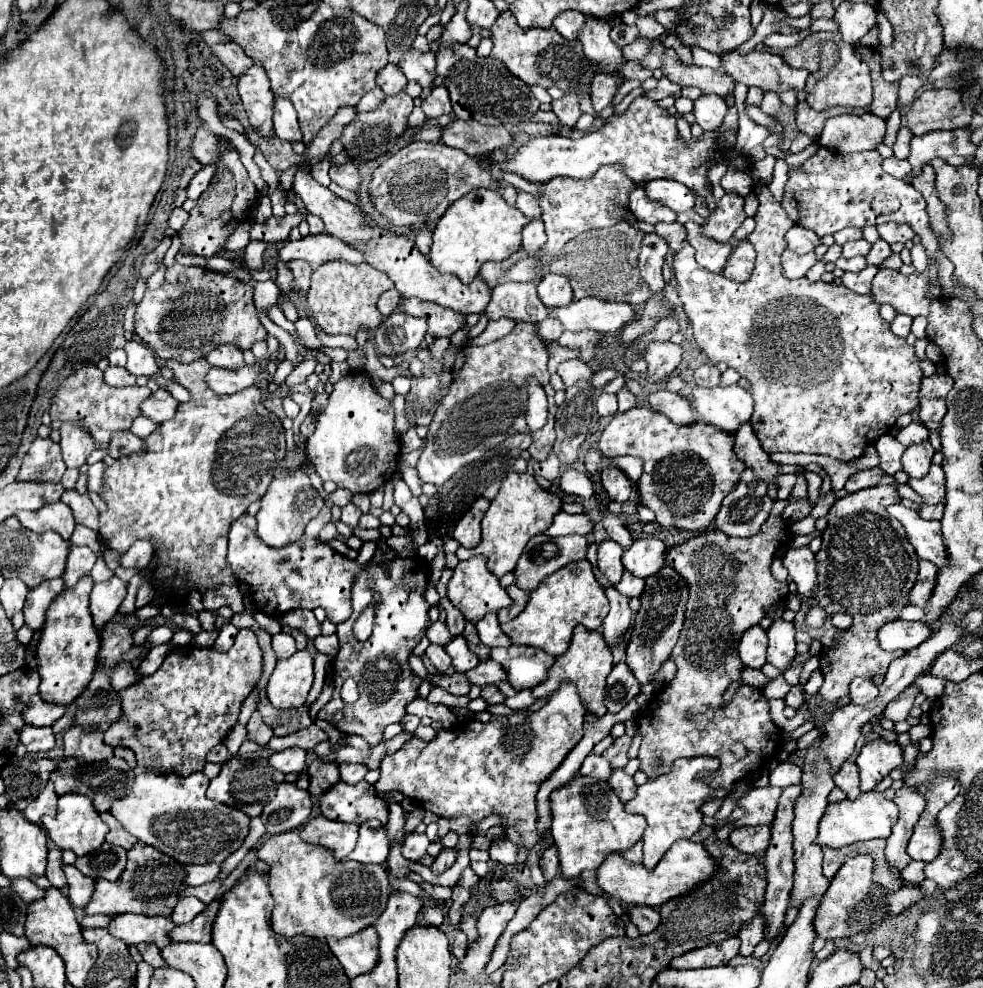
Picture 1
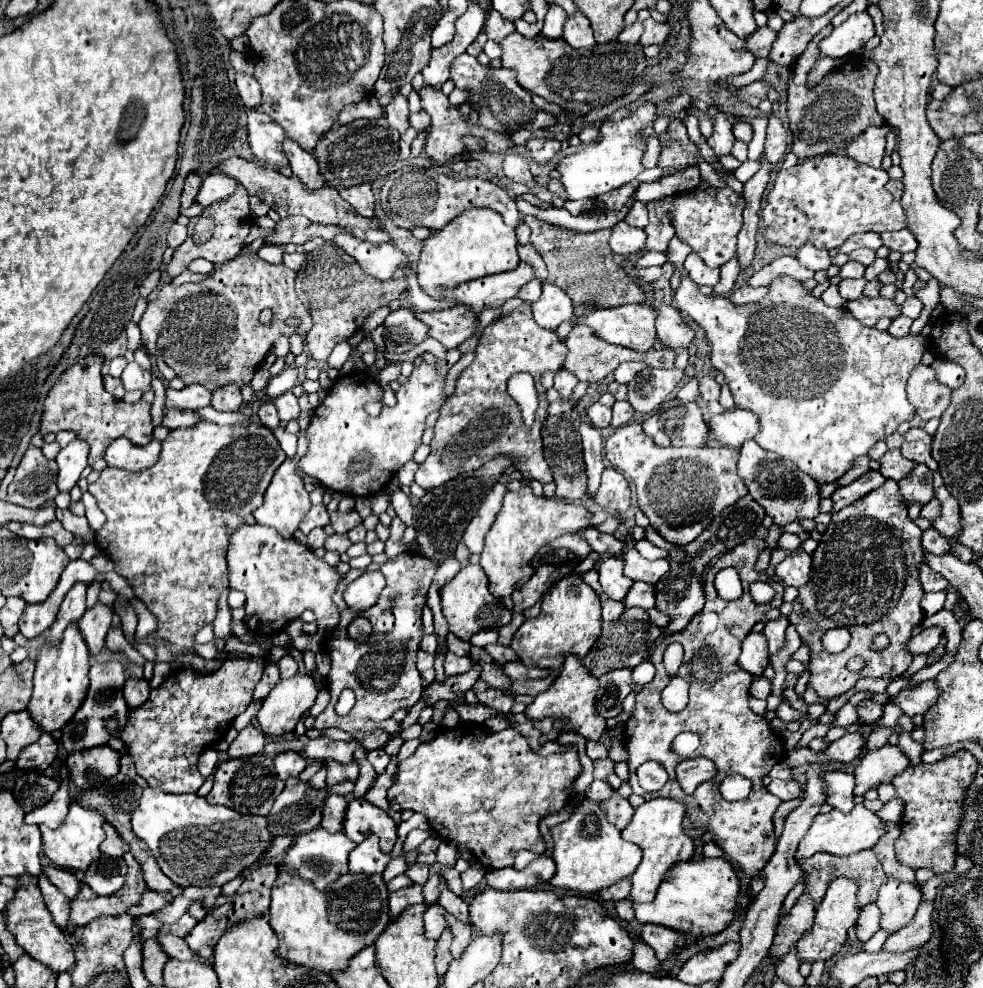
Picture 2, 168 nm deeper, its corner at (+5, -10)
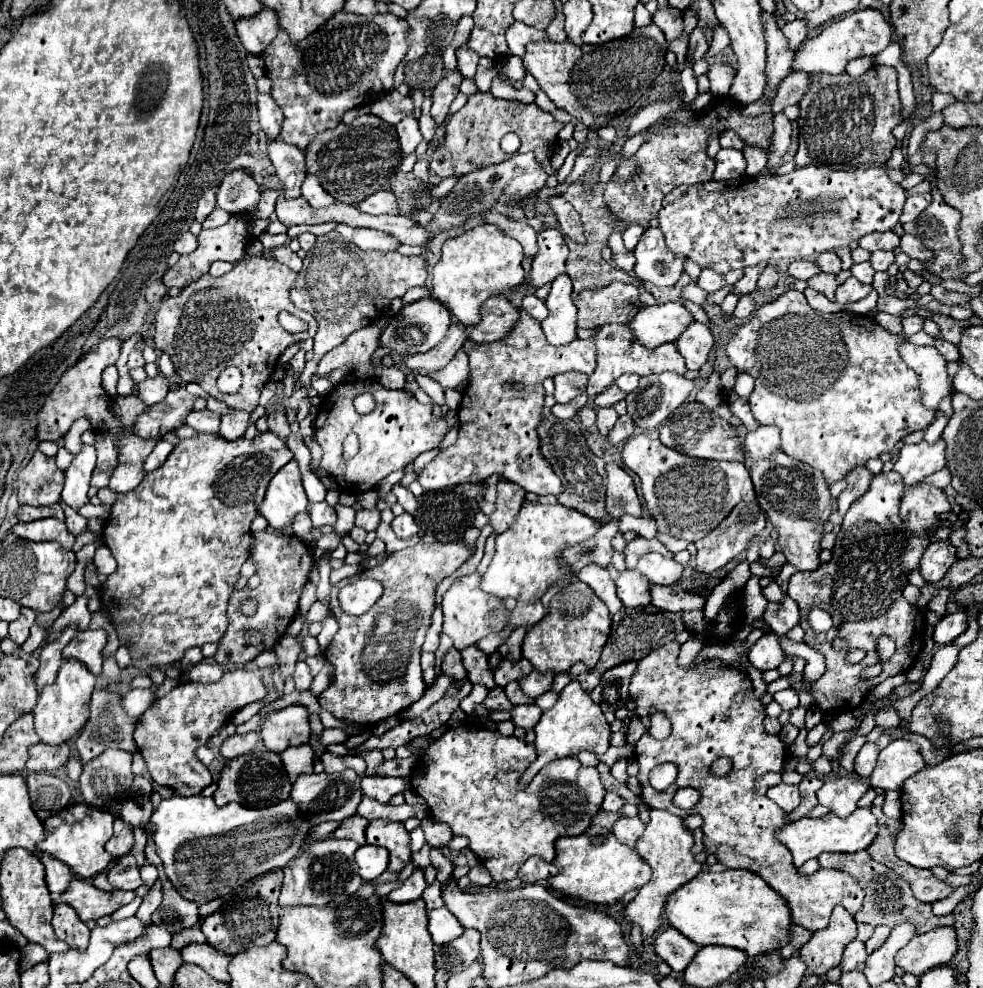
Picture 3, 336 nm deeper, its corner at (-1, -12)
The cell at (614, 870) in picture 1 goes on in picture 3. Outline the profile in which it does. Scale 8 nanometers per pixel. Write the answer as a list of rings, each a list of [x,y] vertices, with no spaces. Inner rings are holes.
[[[702,870],[696,878],[692,878],[668,896],[666,918],[670,926],[674,926],[678,932],[682,932],[700,946],[732,946],[748,952],[748,956],[758,956],[762,952],[770,952],[784,946],[788,942],[790,928],[790,910],[786,902],[782,902],[782,898],[758,874],[750,870],[724,870],[718,874]]]

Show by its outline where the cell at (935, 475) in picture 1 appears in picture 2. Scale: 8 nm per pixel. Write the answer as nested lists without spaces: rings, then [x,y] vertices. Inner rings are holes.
[[[946,486],[936,490],[936,498],[942,504],[942,516],[936,518],[932,524],[934,528],[944,534],[946,538],[954,540],[960,534],[960,508],[958,508],[958,500],[946,490]]]

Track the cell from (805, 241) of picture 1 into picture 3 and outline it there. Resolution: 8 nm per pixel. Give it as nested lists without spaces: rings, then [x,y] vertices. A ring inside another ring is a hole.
[[[822,252],[822,254],[816,258],[816,266],[818,266],[822,272],[838,274],[838,272],[840,272],[840,258],[838,258],[836,252]]]

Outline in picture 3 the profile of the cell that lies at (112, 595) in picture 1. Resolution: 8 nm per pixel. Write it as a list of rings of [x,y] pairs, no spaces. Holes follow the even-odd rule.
[[[98,628],[98,630],[84,630],[78,632],[78,636],[74,636],[74,640],[70,640],[70,644],[64,648],[62,656],[64,658],[76,658],[80,662],[84,662],[88,666],[88,670],[92,674],[100,674],[102,672],[102,650],[106,646],[108,634]]]

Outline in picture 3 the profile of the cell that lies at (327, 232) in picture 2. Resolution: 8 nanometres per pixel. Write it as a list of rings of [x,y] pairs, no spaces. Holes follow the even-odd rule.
[[[338,224],[336,230],[338,230],[338,234],[342,238],[346,238],[352,244],[356,244],[364,252],[370,252],[370,250],[392,252],[392,250],[398,248],[398,240],[394,240],[392,236],[388,236],[384,232],[378,232],[378,230],[352,228],[352,226],[346,226],[346,224]]]

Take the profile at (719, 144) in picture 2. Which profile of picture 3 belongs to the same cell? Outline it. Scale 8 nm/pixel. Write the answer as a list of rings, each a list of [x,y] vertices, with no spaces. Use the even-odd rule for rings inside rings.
[[[722,148],[716,154],[716,170],[712,174],[714,180],[732,180],[742,176],[746,170],[746,160],[742,156],[742,150],[736,148]]]

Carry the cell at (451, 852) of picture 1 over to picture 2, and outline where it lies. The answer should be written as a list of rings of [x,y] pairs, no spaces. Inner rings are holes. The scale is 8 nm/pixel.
[[[432,874],[432,876],[428,878],[428,882],[424,884],[424,888],[422,888],[422,892],[424,892],[424,904],[426,904],[426,906],[438,902],[438,894],[440,894],[438,888],[440,888],[440,878],[438,878],[436,874]]]

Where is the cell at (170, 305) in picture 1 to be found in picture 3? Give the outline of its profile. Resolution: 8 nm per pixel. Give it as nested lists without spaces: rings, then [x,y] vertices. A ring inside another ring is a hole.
[[[244,256],[240,262],[234,264],[234,268],[220,276],[214,278],[210,274],[204,274],[202,278],[198,278],[196,282],[188,284],[178,296],[166,296],[160,302],[160,308],[156,312],[156,332],[154,332],[154,346],[160,352],[166,352],[178,372],[178,376],[182,378],[182,382],[196,382],[198,386],[202,386],[204,392],[208,392],[210,396],[214,396],[216,400],[226,402],[230,408],[238,408],[238,410],[246,410],[252,412],[258,404],[260,398],[260,390],[262,386],[270,380],[280,354],[296,342],[302,342],[306,338],[314,338],[318,332],[318,322],[314,320],[314,316],[310,316],[308,312],[300,310],[298,306],[294,306],[290,302],[290,288],[294,284],[294,278],[298,278],[298,274],[294,270],[290,270],[286,264],[280,264],[276,260],[268,260],[262,256]],[[286,310],[302,320],[308,322],[308,332],[302,334],[290,334],[286,332],[280,324],[278,324],[278,314]],[[226,366],[236,366],[240,368],[244,380],[242,386],[236,394],[222,394],[216,388],[216,378],[220,374],[220,370],[224,370]]]

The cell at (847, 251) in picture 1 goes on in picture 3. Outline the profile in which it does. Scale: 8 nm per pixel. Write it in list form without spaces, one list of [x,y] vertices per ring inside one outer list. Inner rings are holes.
[[[876,250],[870,256],[870,264],[874,270],[888,270],[888,266],[894,262],[894,252],[884,252],[884,250]]]

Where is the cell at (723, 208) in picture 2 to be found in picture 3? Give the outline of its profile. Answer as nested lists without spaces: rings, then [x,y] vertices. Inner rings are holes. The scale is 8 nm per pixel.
[[[860,164],[854,170],[834,170],[830,166],[802,166],[786,176],[742,176],[726,182],[700,182],[678,186],[668,192],[658,212],[660,230],[664,232],[666,246],[692,258],[702,268],[712,268],[718,274],[726,274],[736,268],[754,266],[762,260],[812,260],[814,254],[850,246],[864,234],[888,232],[900,222],[906,194],[900,184],[892,182],[878,164]]]

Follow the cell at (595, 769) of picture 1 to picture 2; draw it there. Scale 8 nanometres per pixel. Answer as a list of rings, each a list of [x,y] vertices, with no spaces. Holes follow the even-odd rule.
[[[594,780],[594,782],[590,784],[590,788],[586,790],[586,796],[592,798],[592,800],[596,800],[596,802],[604,802],[604,800],[608,800],[612,794],[614,794],[614,790],[612,790],[608,784],[600,782],[600,780]]]

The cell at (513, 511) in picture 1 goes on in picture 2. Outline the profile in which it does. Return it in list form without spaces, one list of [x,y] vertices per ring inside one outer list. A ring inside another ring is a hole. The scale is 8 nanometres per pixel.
[[[532,488],[508,492],[504,496],[504,506],[486,536],[486,544],[480,556],[480,566],[484,568],[490,580],[490,592],[496,598],[502,598],[510,596],[516,590],[516,584],[518,588],[524,586],[534,574],[530,562],[536,556],[536,552],[550,540],[560,538],[562,534],[576,534],[586,528],[592,528],[594,524],[590,522],[590,516],[592,514],[580,504],[568,504],[560,498],[536,498],[532,494]]]

